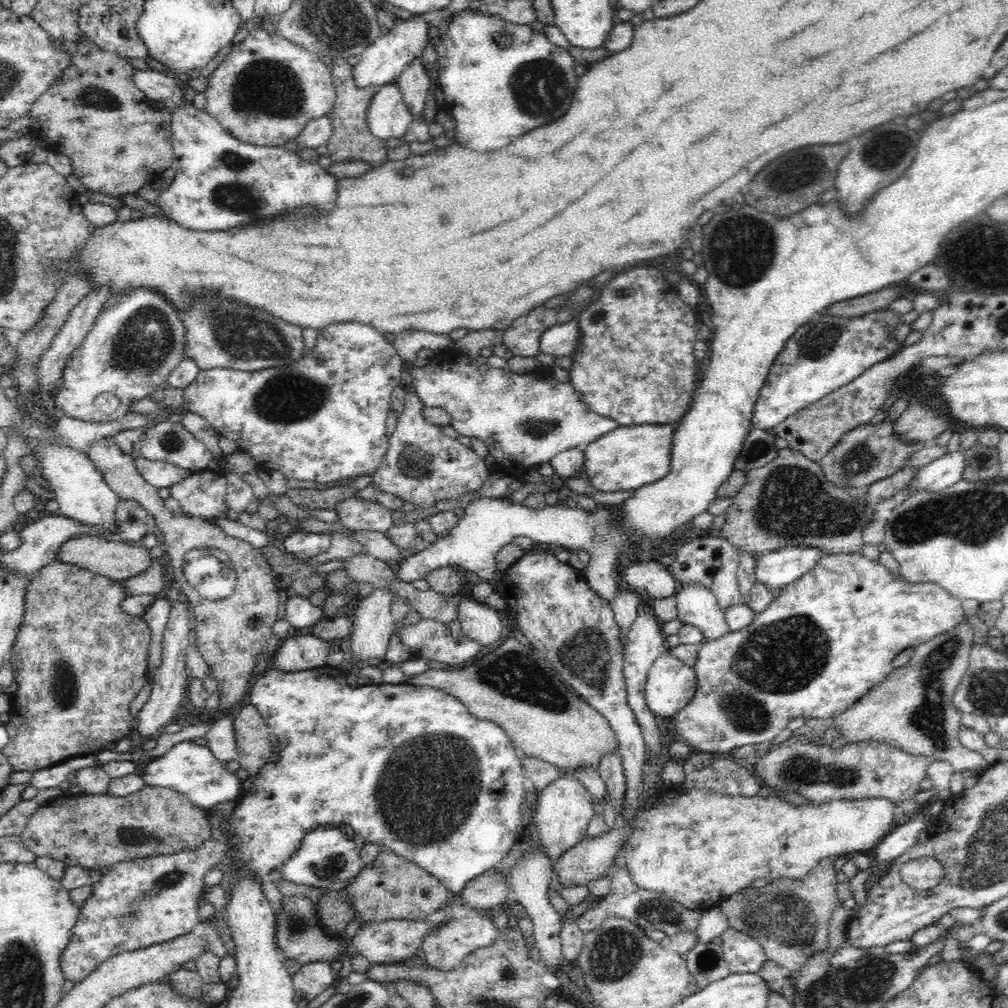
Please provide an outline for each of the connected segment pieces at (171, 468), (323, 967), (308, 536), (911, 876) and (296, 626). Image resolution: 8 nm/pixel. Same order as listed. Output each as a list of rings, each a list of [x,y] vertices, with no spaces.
[[[136,455],[135,465],[144,480],[158,489],[170,488],[173,484],[180,483],[195,472],[187,468],[178,468],[169,462],[148,460],[138,455]]]
[[[318,961],[302,965],[291,977],[295,990],[304,992],[307,1000],[311,1001],[333,984],[336,972],[328,963]]]
[[[296,529],[283,541],[287,553],[296,558],[309,560],[312,556],[318,556],[326,552],[332,544],[332,533],[314,533]]]
[[[917,858],[901,868],[903,882],[914,890],[928,890],[940,884],[944,878],[944,867],[936,859]]]
[[[290,593],[286,600],[285,618],[294,632],[307,631],[327,617],[328,608],[318,607],[303,596]]]

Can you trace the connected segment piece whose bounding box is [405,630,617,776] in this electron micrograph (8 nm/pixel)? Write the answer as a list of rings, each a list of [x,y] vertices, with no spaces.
[[[513,630],[499,648],[472,660],[460,670],[429,667],[418,676],[407,677],[405,682],[450,694],[462,702],[472,716],[502,727],[517,751],[556,766],[564,776],[572,776],[582,766],[598,770],[604,753],[617,752],[610,723],[572,693],[546,659],[538,658],[528,645],[520,644]]]

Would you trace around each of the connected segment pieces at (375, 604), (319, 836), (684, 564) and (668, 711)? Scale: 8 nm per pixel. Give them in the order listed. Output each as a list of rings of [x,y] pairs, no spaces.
[[[376,588],[367,597],[361,597],[352,618],[352,635],[348,638],[352,644],[350,660],[353,663],[384,658],[396,628],[391,615],[391,604],[396,595],[387,588]]]
[[[326,825],[316,830],[310,831],[301,840],[296,852],[292,853],[280,866],[279,870],[282,879],[290,882],[308,885],[308,887],[318,887],[330,890],[339,885],[346,884],[355,879],[363,869],[363,860],[360,856],[358,846],[346,837],[339,827]]]
[[[706,534],[682,543],[675,552],[676,557],[668,566],[672,576],[680,584],[697,584],[709,588],[716,596],[721,608],[727,609],[737,603],[739,594],[737,570],[742,552],[722,537],[709,537]]]
[[[671,653],[662,654],[649,671],[645,702],[659,719],[682,711],[695,696],[696,672]]]

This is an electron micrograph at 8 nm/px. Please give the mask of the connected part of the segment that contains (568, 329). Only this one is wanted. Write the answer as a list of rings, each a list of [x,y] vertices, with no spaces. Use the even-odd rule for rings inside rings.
[[[574,317],[565,323],[556,323],[541,334],[541,352],[555,357],[572,356],[577,351],[580,333],[578,321]]]

